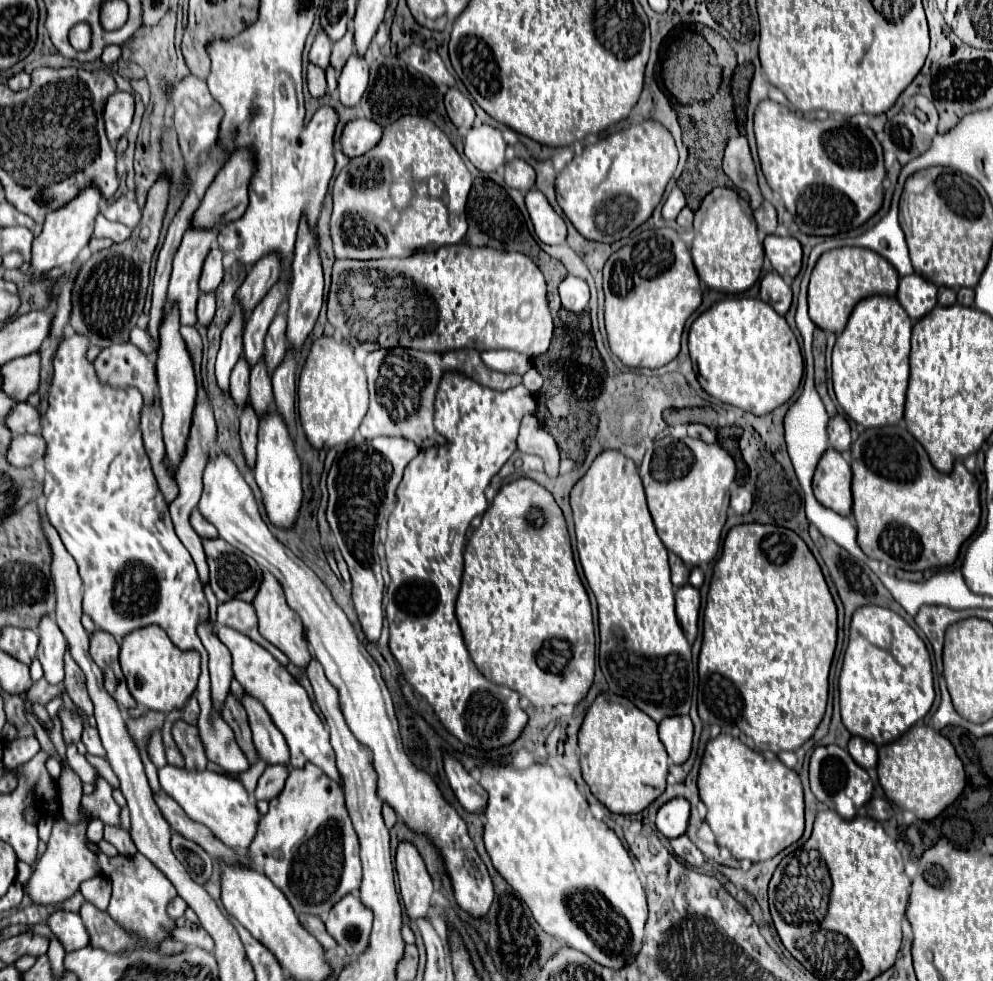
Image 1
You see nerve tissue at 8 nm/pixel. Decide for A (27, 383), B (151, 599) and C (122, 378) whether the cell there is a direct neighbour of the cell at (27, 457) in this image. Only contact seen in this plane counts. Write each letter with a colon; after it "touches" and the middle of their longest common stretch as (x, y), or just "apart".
A: apart
B: touches (46, 447)
C: apart

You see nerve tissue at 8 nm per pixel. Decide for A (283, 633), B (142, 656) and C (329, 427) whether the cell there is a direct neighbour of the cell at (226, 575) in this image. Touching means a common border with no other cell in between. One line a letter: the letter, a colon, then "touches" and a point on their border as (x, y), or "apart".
A: touches (260, 587)
B: apart
C: apart

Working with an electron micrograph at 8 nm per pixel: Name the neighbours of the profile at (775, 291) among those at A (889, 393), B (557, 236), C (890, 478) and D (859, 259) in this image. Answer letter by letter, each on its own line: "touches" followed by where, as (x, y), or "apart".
A: apart
B: apart
C: apart
D: apart

